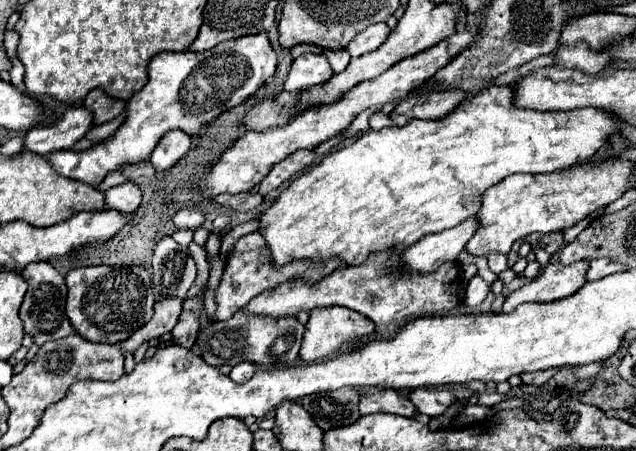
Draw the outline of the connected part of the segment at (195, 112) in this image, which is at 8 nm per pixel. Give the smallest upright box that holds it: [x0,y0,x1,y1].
[48,33,276,187]

